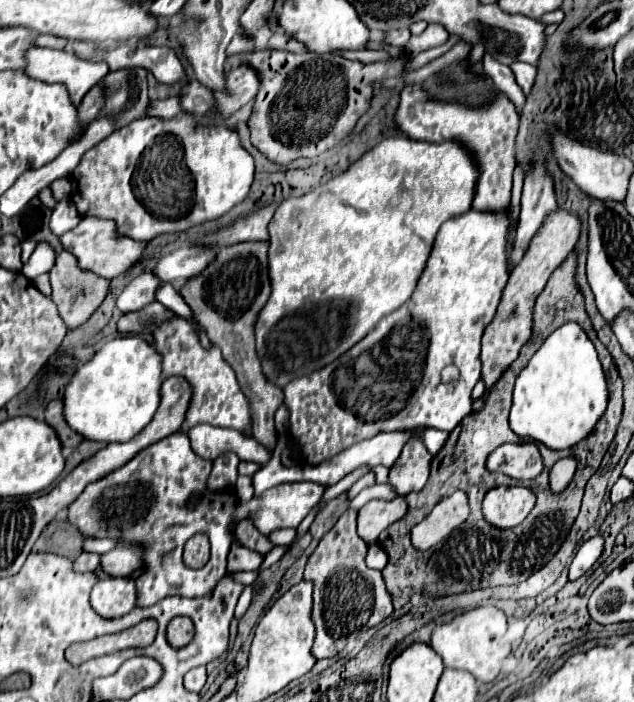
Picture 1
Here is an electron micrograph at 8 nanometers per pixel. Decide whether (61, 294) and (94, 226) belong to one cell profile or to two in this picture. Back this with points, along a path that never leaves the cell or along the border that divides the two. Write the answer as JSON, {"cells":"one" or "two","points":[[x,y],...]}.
{"cells":"two","points":[[63,250],[77,257],[78,263],[84,269],[94,270],[94,273],[97,273],[100,277],[111,280]]}

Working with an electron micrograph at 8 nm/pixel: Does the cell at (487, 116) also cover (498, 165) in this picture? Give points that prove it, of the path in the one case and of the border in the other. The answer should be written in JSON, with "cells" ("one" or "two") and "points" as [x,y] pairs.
{"cells":"one","points":[[483,158]]}

